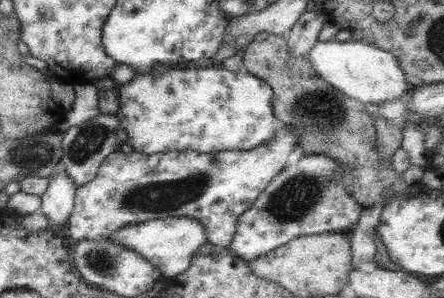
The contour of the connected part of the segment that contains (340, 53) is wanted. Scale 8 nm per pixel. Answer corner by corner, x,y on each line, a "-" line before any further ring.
335,39
317,42
306,56
313,70
328,85
362,104
389,103
413,91
397,57
391,52
367,45
365,42

